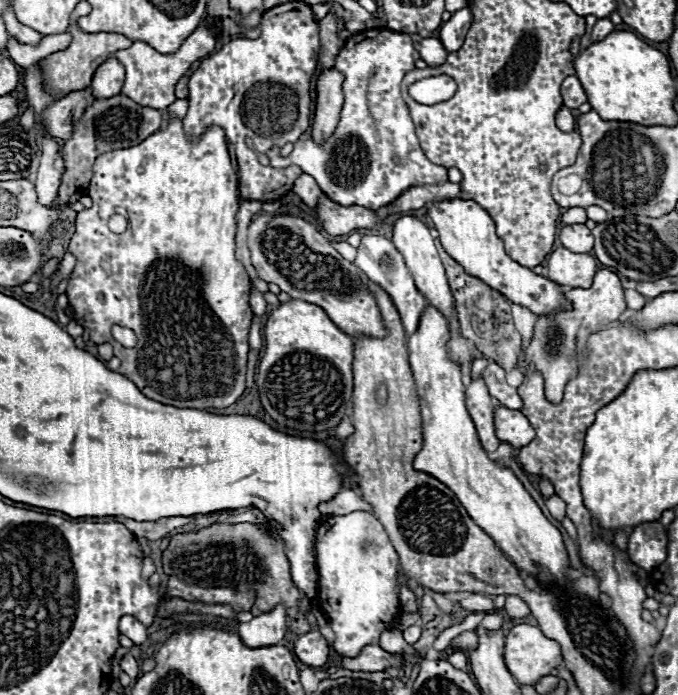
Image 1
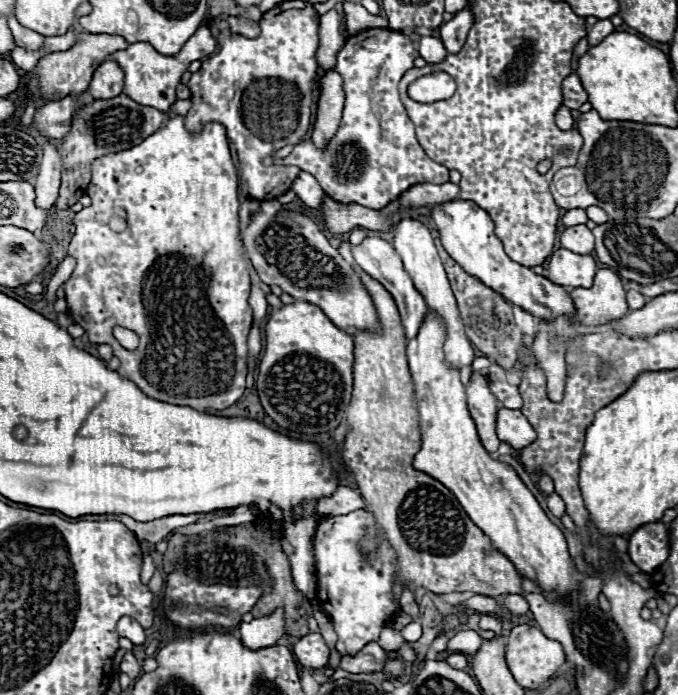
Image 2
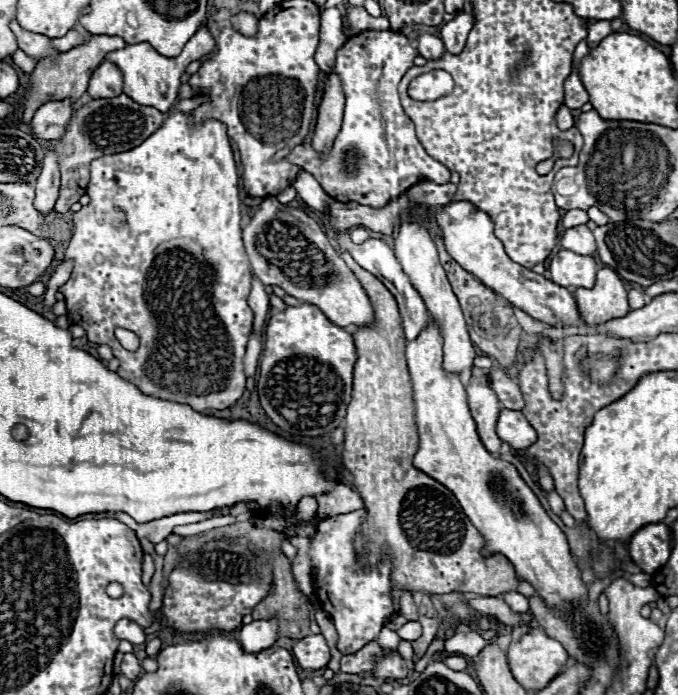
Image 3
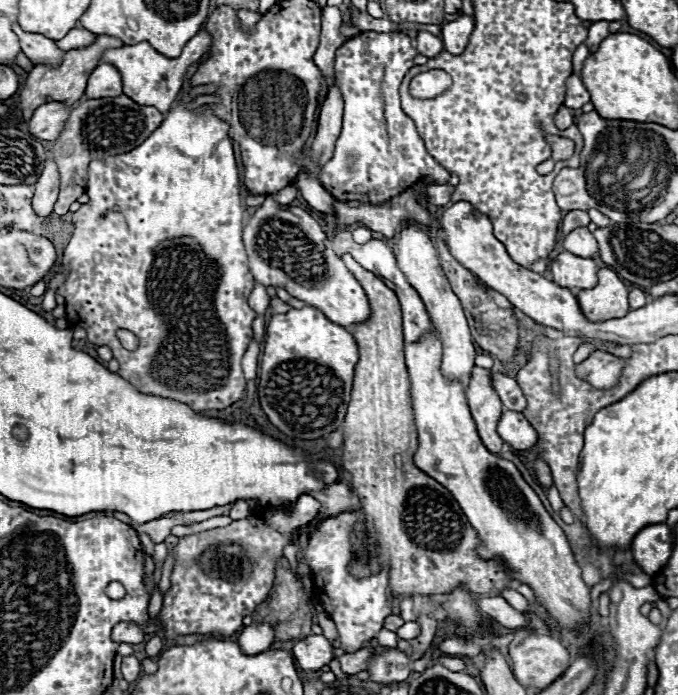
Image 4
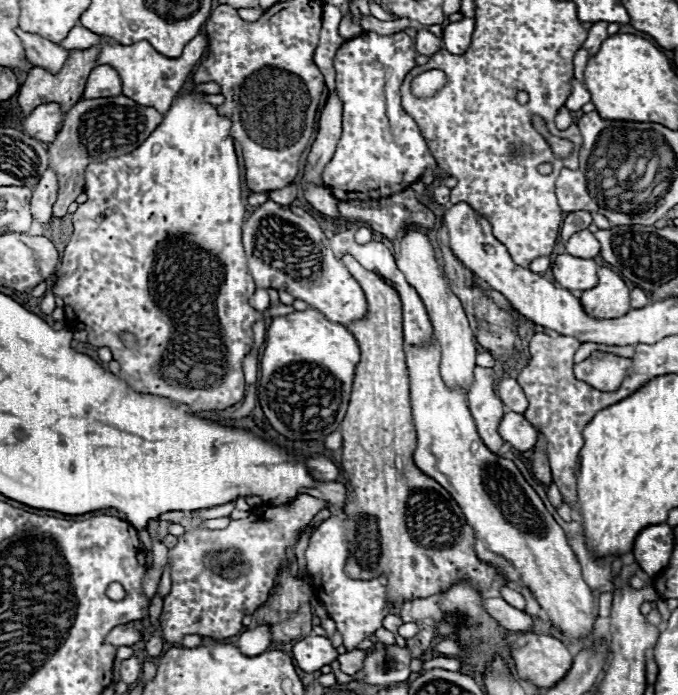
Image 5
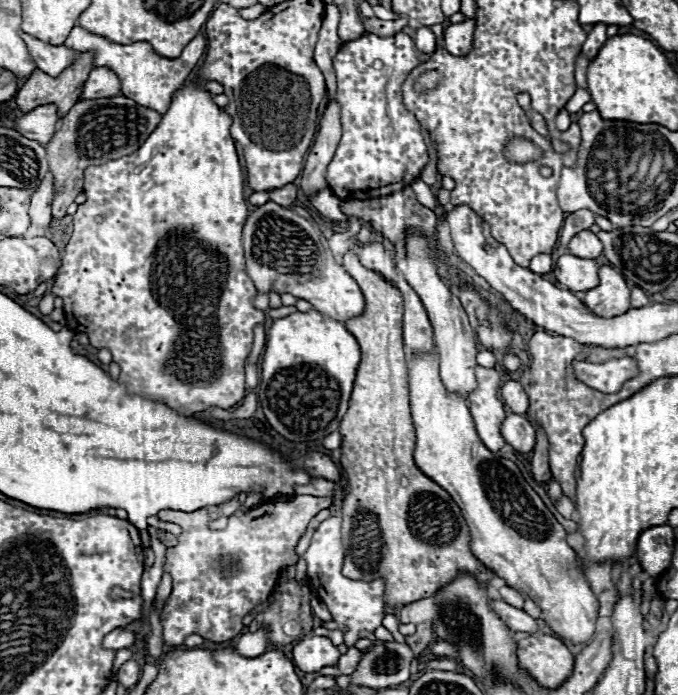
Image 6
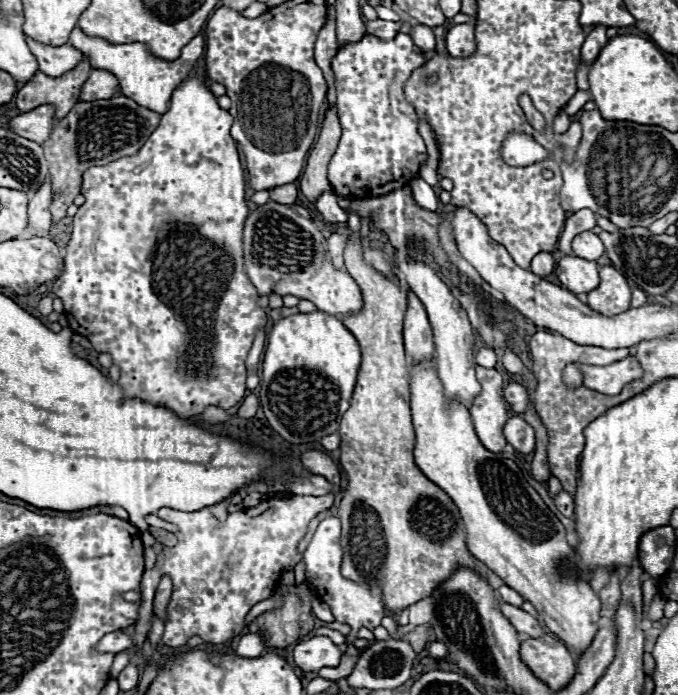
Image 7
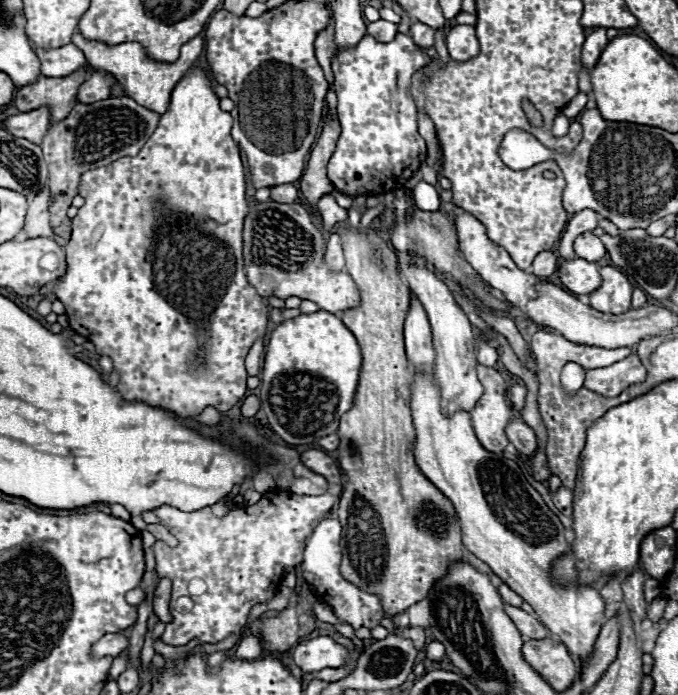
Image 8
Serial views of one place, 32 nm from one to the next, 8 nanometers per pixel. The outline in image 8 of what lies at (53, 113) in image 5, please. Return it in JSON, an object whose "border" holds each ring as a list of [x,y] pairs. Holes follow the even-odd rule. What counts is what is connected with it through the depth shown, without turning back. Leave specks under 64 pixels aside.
{"border":[[[42,106],[32,112],[20,112],[6,120],[6,130],[18,138],[26,138],[34,144],[42,144],[46,130],[52,126],[50,122],[50,108]]]}

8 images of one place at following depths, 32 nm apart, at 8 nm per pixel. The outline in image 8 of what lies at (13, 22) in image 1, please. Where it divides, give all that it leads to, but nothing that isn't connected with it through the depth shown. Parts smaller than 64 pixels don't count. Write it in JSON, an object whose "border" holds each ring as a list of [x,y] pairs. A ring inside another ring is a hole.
{"border":[[[30,42],[32,50],[38,54],[40,60],[40,72],[44,76],[68,76],[74,70],[78,70],[80,66],[86,64],[86,58],[82,54],[82,50],[78,50],[74,44],[68,46],[60,46],[54,50],[42,50],[38,46],[34,46],[34,42]]]}

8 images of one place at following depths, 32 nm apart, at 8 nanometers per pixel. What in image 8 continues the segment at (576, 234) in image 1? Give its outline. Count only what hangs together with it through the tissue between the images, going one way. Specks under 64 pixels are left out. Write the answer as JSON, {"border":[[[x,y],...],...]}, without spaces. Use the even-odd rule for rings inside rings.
{"border":[[[584,232],[574,240],[574,252],[578,258],[586,258],[588,262],[598,262],[606,254],[606,248],[598,236],[594,236],[592,232]]]}

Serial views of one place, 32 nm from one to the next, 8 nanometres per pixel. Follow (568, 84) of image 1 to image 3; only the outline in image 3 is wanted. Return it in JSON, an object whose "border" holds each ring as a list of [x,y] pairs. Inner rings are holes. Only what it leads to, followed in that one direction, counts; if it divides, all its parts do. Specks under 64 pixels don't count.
{"border":[[[572,72],[564,82],[564,106],[576,110],[586,102],[588,102],[588,92],[584,90],[580,76],[576,72]]]}

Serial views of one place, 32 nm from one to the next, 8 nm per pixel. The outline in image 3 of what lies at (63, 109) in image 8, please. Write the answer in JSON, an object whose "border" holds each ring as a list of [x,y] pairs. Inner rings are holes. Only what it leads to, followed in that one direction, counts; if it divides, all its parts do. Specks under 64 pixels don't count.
{"border":[[[94,34],[90,36],[84,44],[80,46],[74,46],[72,50],[68,52],[60,52],[56,56],[50,56],[50,58],[42,58],[34,72],[30,74],[30,82],[28,82],[28,88],[26,88],[26,94],[24,94],[24,116],[22,116],[22,122],[24,124],[30,124],[32,122],[32,116],[36,112],[36,108],[44,102],[50,102],[50,100],[64,100],[64,98],[70,98],[72,102],[78,100],[86,88],[88,88],[88,82],[90,82],[90,74],[104,62],[104,56],[108,52],[114,52],[114,50],[120,50],[124,48],[126,42],[118,36],[106,36],[106,34]]]}

